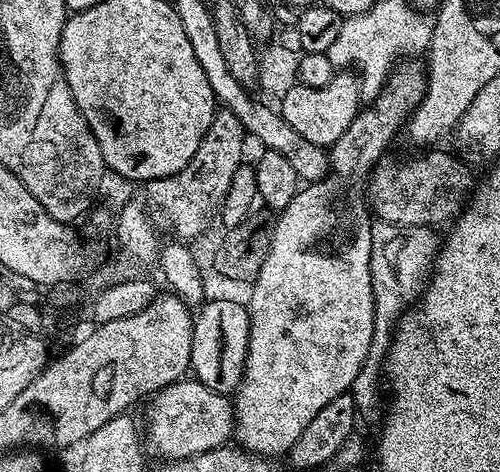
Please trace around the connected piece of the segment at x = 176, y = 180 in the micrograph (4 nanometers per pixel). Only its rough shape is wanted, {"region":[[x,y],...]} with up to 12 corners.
{"region":[[218,107],[199,150],[144,185],[182,241],[220,209],[246,132]]}

